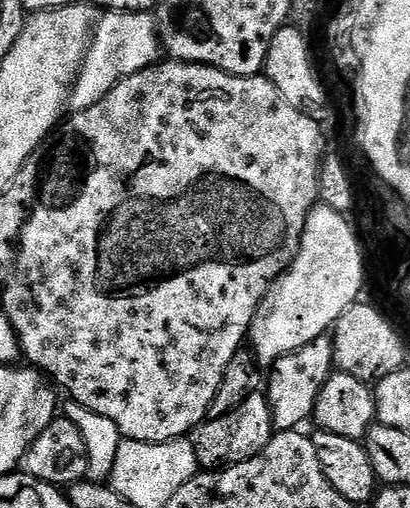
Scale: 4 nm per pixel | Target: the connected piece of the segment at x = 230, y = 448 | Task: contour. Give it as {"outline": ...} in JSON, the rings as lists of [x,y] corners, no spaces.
{"outline":[[[258,392],[247,396],[235,412],[227,412],[227,416],[206,418],[194,428],[191,441],[195,448],[198,467],[205,472],[216,472],[226,466],[234,466],[240,462],[251,460],[256,454],[261,454],[263,448],[273,439],[275,427],[268,397]]]}

